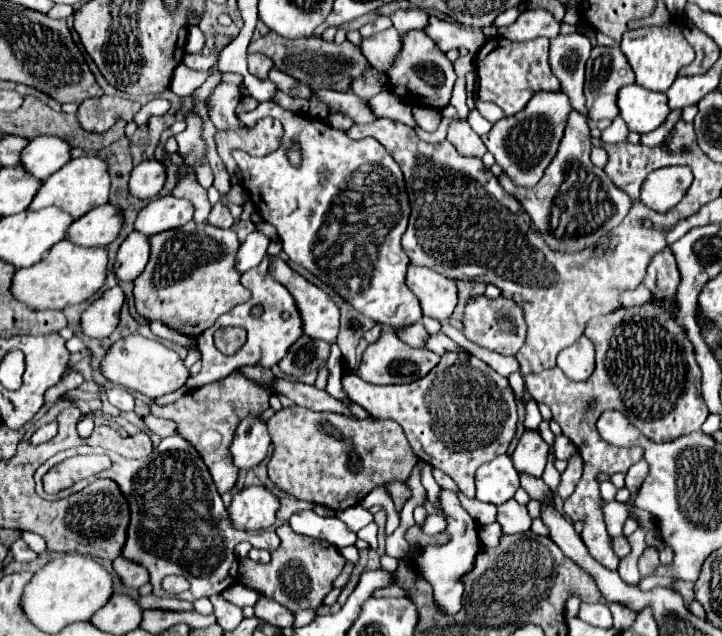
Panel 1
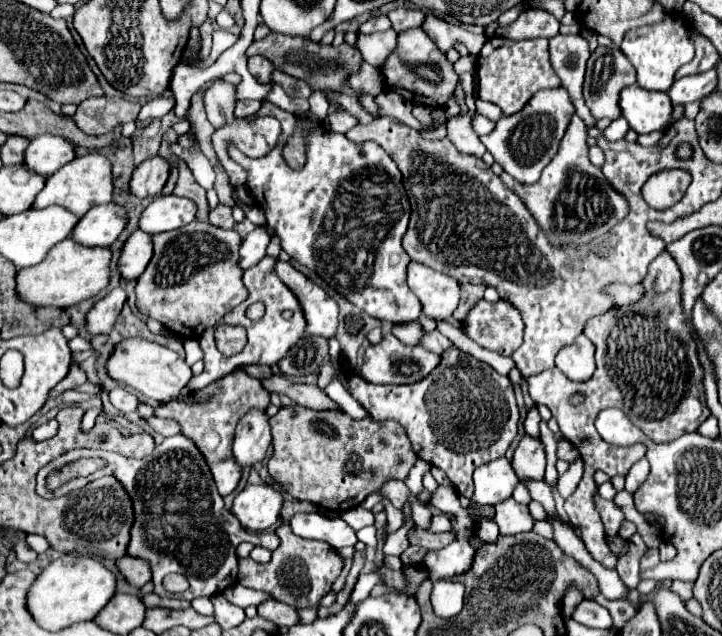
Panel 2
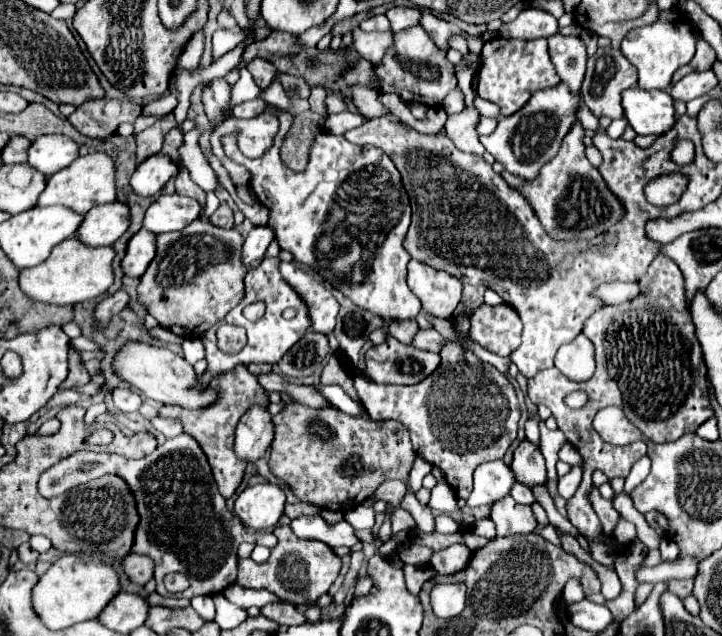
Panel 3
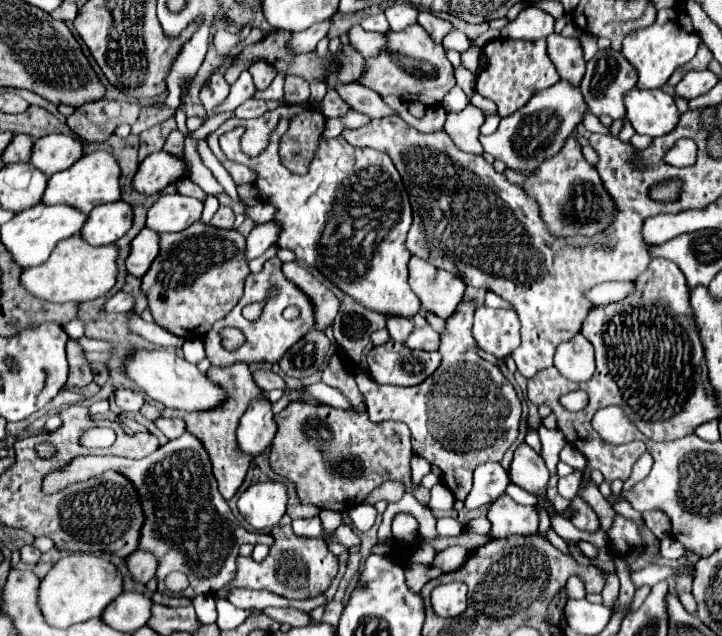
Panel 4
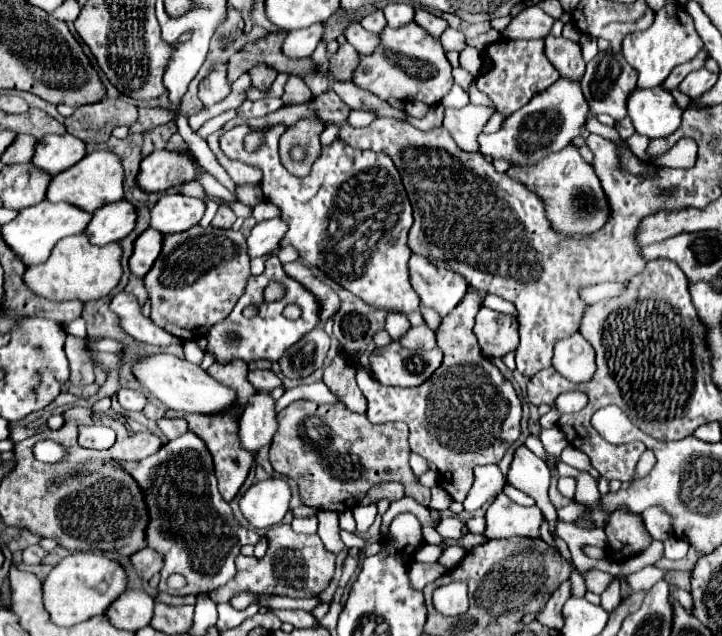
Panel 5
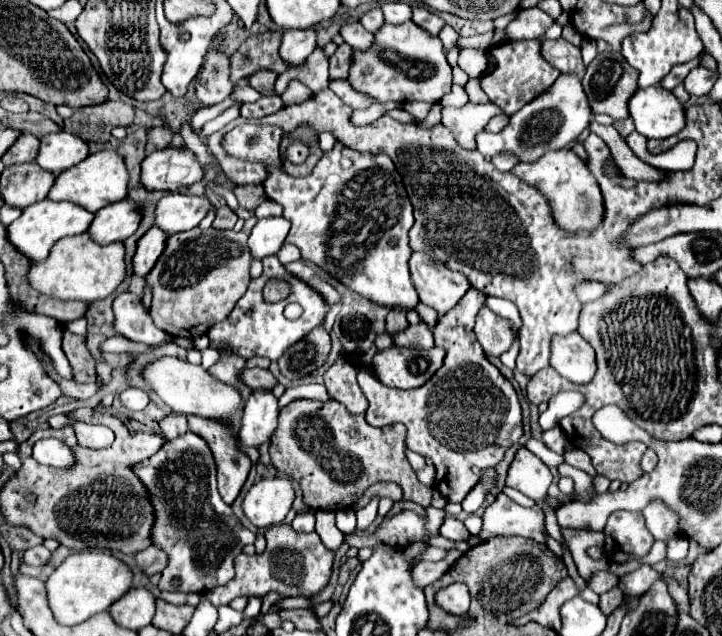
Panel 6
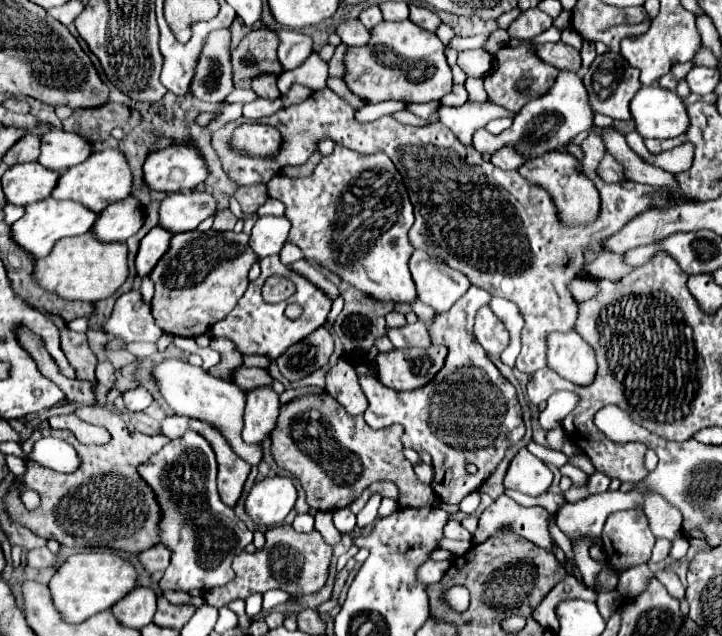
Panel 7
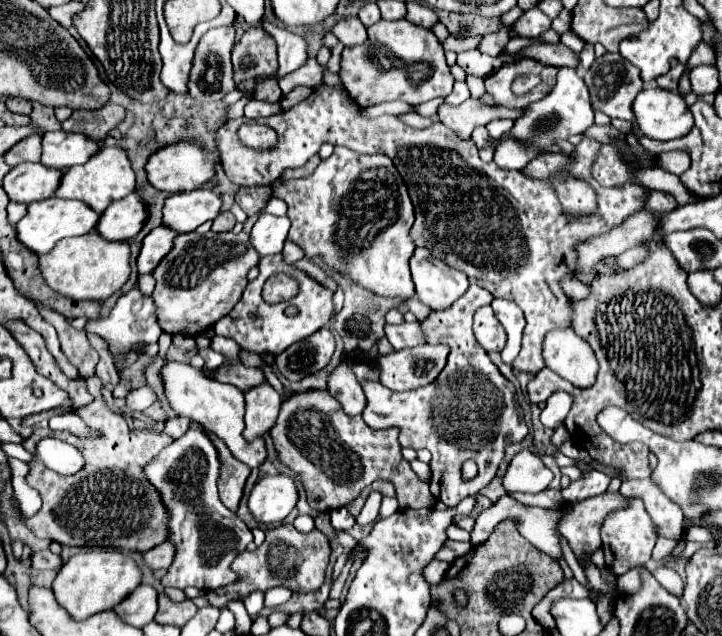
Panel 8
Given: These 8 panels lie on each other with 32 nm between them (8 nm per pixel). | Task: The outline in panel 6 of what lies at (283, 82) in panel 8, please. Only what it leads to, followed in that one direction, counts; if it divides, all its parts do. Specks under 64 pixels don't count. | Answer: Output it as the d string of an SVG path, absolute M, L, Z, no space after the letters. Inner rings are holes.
M316 48L302 68L294 68L294 70L288 70L288 72L280 74L276 84L274 84L274 94L276 96L283 94L288 82L294 80L294 78L304 82L314 94L328 88L330 76L328 76L328 58L324 54L324 48Z

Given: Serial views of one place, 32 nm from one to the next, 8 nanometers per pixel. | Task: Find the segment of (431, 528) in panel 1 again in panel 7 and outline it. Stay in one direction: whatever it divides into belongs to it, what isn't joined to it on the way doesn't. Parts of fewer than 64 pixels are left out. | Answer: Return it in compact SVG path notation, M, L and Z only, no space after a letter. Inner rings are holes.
M450 518L448 524L444 526L444 536L454 538L454 540L470 540L470 532L460 522L456 522L454 518Z

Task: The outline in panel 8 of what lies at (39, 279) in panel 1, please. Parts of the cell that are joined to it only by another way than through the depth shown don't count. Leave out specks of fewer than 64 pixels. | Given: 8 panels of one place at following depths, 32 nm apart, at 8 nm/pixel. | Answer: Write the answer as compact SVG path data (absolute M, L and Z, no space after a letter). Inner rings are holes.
M94 230L88 236L60 240L52 252L40 256L40 274L54 292L72 300L106 300L124 286L130 276L130 246L128 242L102 240Z

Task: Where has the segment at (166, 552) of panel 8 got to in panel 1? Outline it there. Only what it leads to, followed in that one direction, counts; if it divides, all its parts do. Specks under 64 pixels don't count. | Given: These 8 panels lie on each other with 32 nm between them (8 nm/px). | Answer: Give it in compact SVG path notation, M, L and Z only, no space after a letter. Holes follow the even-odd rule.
M116 558L112 562L112 568L118 574L118 578L122 580L122 584L128 586L128 588L140 588L140 586L144 586L148 582L148 572L142 566L130 562L130 560Z

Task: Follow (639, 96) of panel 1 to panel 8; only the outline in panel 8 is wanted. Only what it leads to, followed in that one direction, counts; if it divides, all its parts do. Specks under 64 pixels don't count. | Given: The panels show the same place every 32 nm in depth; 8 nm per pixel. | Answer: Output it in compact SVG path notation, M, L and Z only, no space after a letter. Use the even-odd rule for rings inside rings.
M658 86L644 88L632 104L636 126L642 136L654 140L672 140L686 136L692 128L692 114L678 92Z

